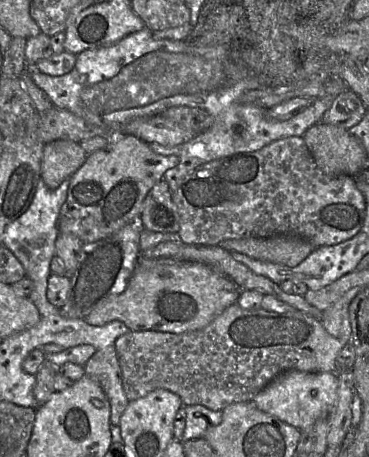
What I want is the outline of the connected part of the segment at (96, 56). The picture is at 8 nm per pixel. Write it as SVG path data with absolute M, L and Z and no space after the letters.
M148 27L111 45L79 53L76 55L74 68L67 74L49 76L33 69L31 78L46 94L53 106L68 110L83 118L87 123L108 132L120 131L135 118L155 116L174 106L195 107L210 113L214 118L212 125L188 142L176 146L165 146L156 142L148 143L155 153L163 156L175 155L179 159L178 164L168 169L163 177L171 192L175 191L175 184L178 181L182 181L197 167L207 162L234 154L254 152L285 137L302 137L310 127L321 122L323 114L330 108L337 96L326 92L324 96L314 98L309 106L287 120L271 119L267 115L268 108L241 101L243 94L259 88L260 83L243 63L238 63L231 58L226 47L220 45L196 47L189 45L186 40L155 39L153 31Z

